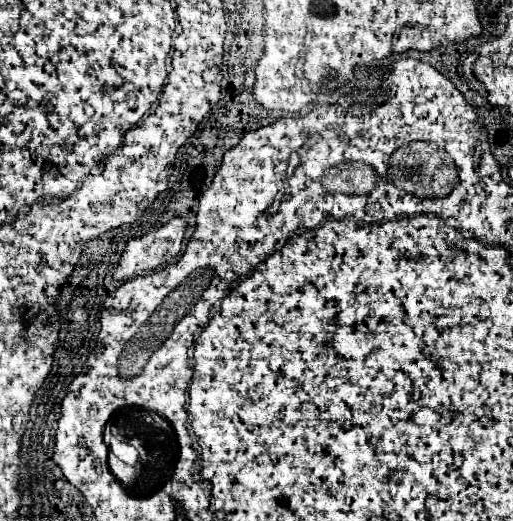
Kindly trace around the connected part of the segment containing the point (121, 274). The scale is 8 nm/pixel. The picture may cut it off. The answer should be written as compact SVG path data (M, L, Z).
M173 217L165 225L143 237L127 239L125 255L121 255L117 263L117 281L127 281L129 277L153 271L175 259L181 251L185 225L185 219Z

